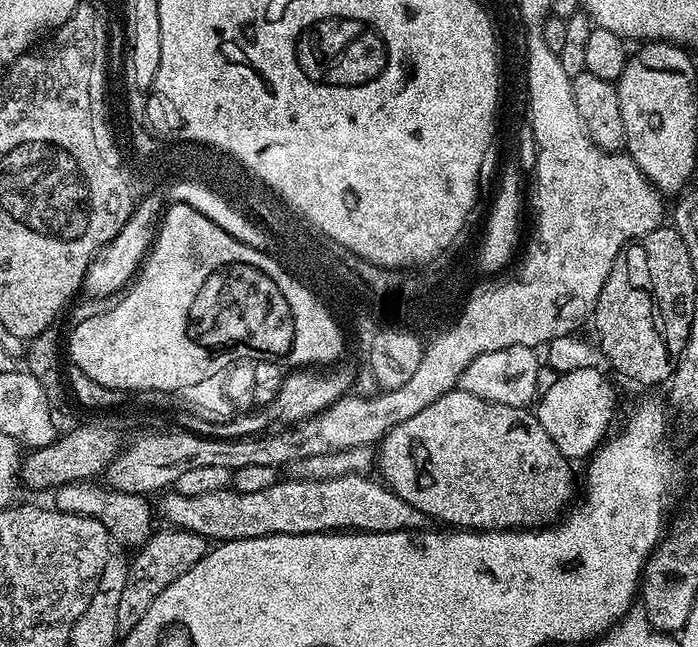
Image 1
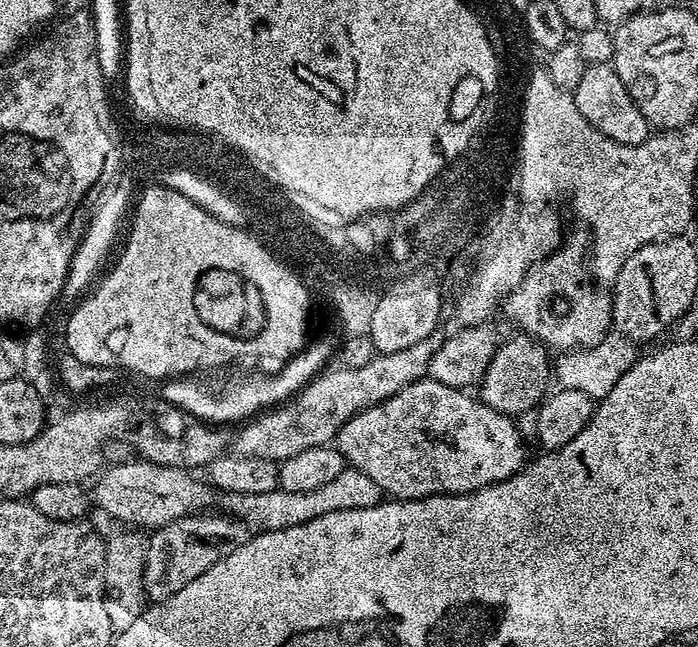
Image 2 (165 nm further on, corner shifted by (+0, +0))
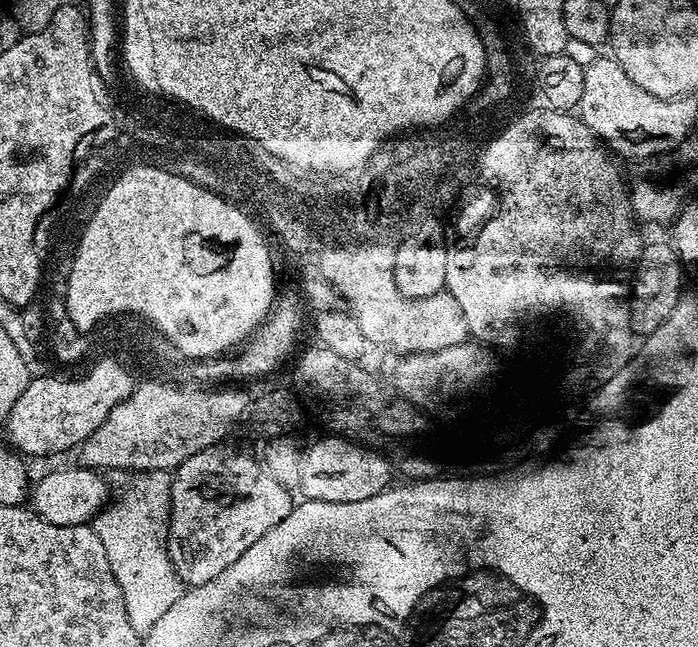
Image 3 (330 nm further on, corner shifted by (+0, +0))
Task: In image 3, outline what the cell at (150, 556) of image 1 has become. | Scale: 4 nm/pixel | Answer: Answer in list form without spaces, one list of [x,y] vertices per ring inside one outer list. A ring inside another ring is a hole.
[[[217,442],[211,448],[198,450],[198,454],[186,458],[174,469],[174,475],[172,476],[172,509],[168,519],[168,557],[176,571],[177,581],[184,586],[197,588],[206,582],[210,582],[210,578],[218,578],[218,574],[222,574],[222,570],[226,570],[226,566],[231,566],[233,562],[238,562],[238,558],[242,558],[242,554],[246,554],[246,550],[250,550],[250,546],[254,546],[254,542],[258,542],[258,538],[262,538],[262,534],[266,534],[266,530],[274,530],[274,526],[278,522],[282,522],[282,518],[286,518],[286,514],[290,514],[294,507],[293,493],[289,489],[283,488],[266,471],[263,463],[257,457],[255,460],[250,453],[243,452],[242,449],[235,448],[234,445],[228,443]]]

